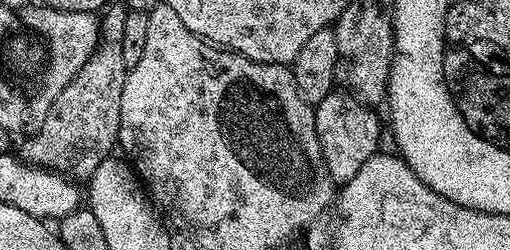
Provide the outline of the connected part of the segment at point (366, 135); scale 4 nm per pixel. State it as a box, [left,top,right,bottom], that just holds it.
[313,89,381,184]

